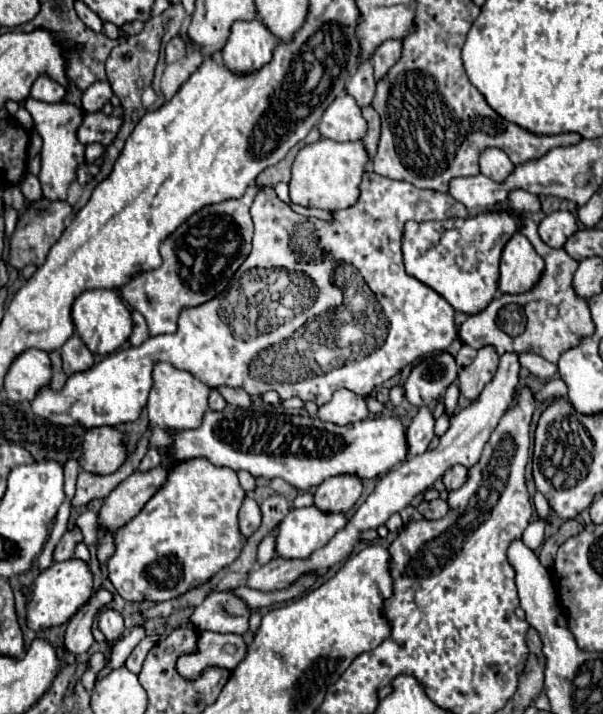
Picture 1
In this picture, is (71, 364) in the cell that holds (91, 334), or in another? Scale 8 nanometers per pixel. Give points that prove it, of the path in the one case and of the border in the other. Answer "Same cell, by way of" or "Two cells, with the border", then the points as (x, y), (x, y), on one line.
Two cells, with the border (75, 332), (82, 339), (82, 342), (85, 343), (87, 349), (89, 349), (91, 353), (94, 353), (94, 356), (97, 358)

